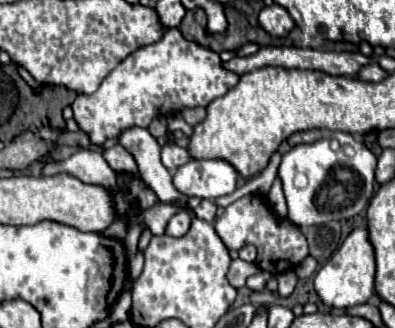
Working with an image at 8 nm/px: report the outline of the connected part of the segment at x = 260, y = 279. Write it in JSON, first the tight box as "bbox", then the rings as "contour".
{"bbox":[246,271,270,291],"contour":[[[260,271],[260,273],[256,273],[256,275],[252,275],[252,277],[248,277],[248,281],[246,281],[246,285],[250,287],[250,289],[254,289],[254,291],[264,291],[266,289],[266,283],[270,281],[270,273],[268,271]]]}

